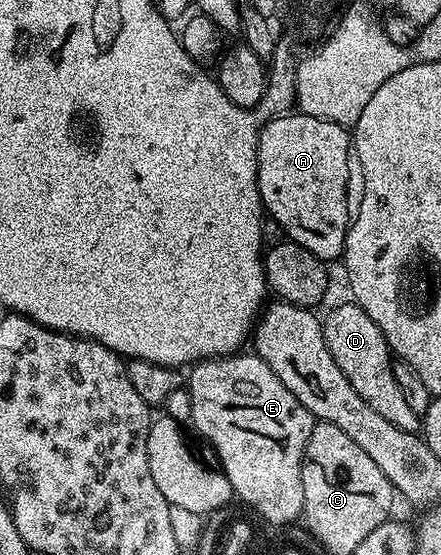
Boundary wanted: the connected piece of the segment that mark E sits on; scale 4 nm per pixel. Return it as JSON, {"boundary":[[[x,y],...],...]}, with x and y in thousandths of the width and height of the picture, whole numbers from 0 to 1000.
{"boundary":[[[580,638],[549,640],[490,641],[483,649],[451,649],[429,665],[426,697],[435,717],[435,771],[442,771],[485,805],[485,814],[494,820],[497,832],[492,831],[492,834],[499,838],[499,849],[517,861],[533,895],[542,903],[549,899],[562,914],[578,915],[612,944],[658,944],[667,935],[678,935],[685,930],[685,914],[689,912],[685,814],[698,804],[698,782],[707,782],[717,759],[707,744],[671,717],[671,710],[662,710],[662,703],[653,703],[653,695],[644,695],[644,688],[635,688],[635,681],[626,681],[626,674],[617,674],[617,659],[608,659],[608,652],[599,652]]]}

